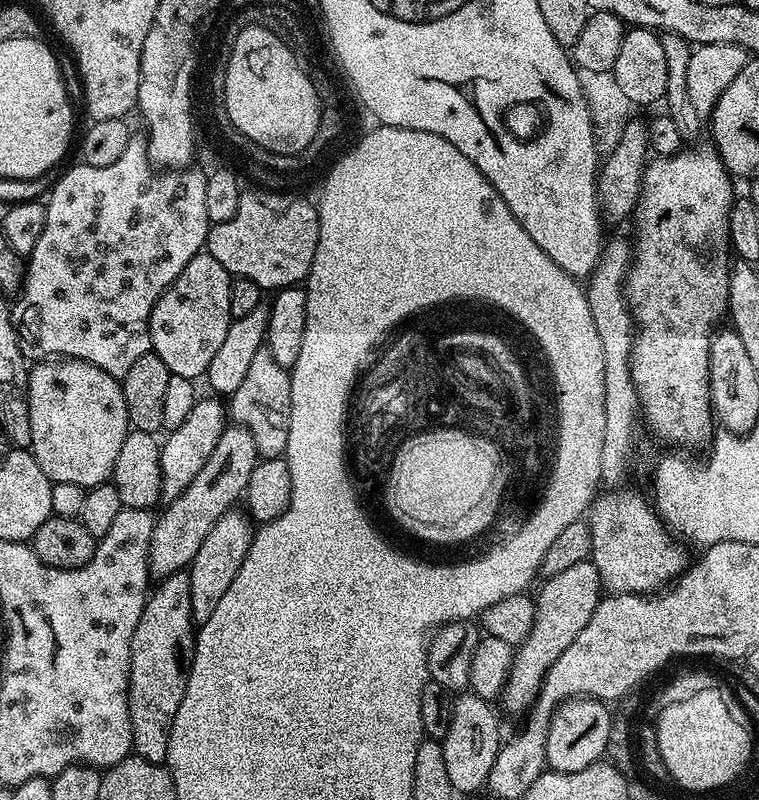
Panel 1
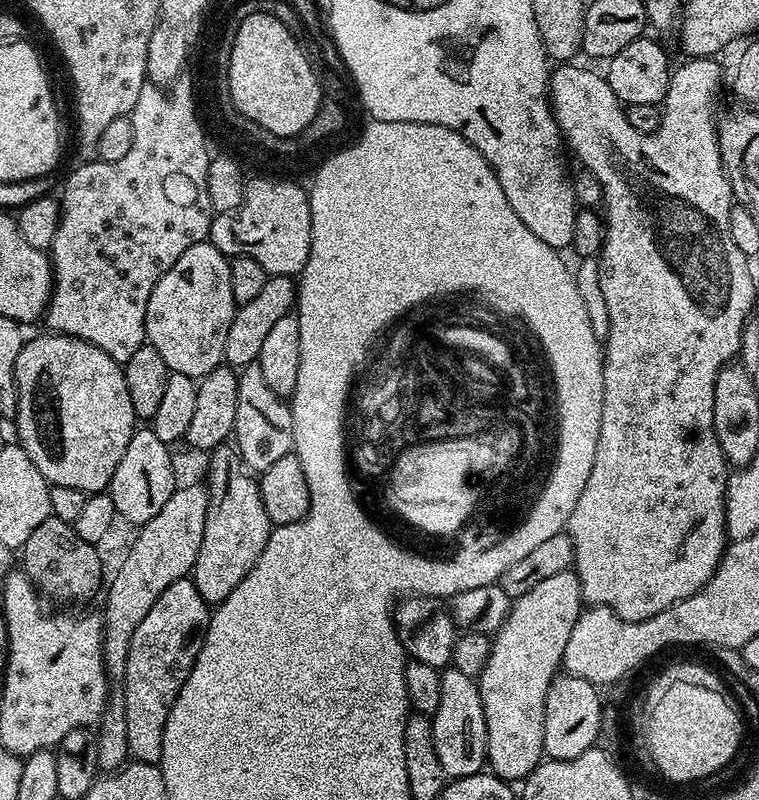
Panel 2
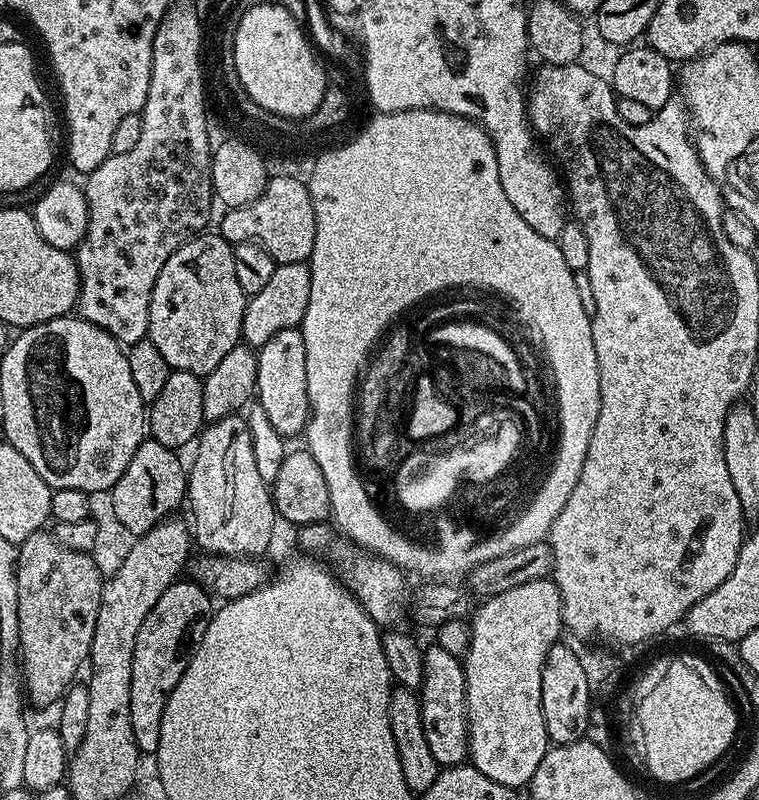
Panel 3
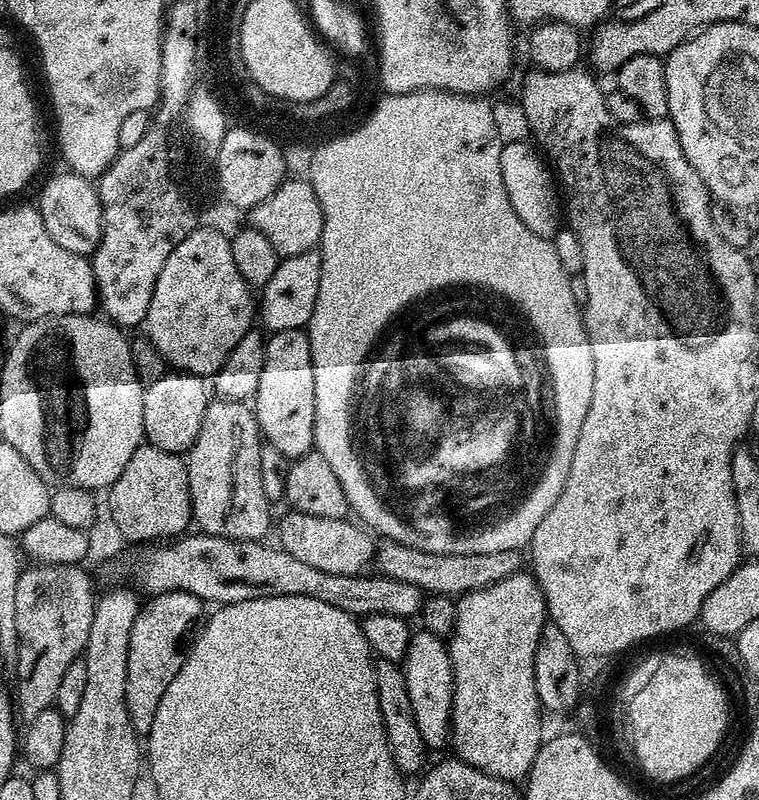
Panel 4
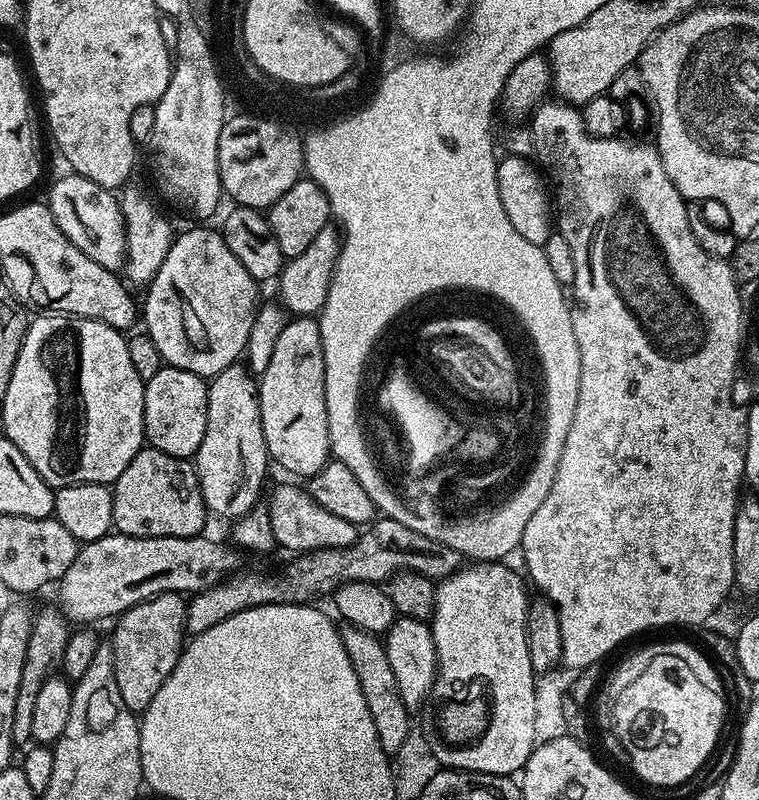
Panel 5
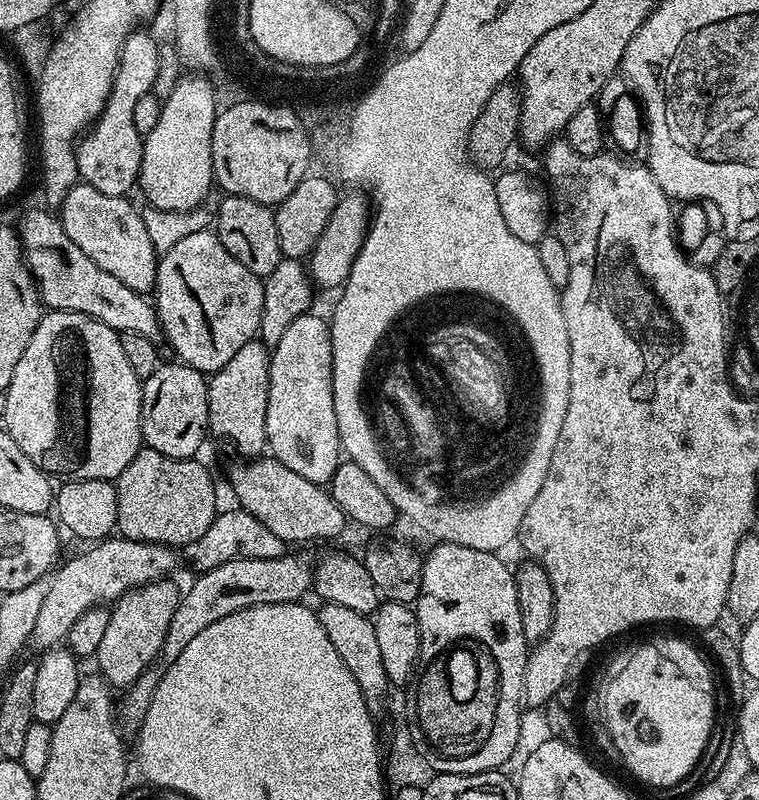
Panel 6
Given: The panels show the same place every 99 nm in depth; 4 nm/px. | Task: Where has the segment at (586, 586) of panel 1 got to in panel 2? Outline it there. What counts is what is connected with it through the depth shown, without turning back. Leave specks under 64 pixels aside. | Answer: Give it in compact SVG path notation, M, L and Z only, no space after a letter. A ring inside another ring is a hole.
M575 571L554 574L554 578L545 578L543 582L538 582L534 590L526 590L526 594L515 597L504 625L491 637L492 649L486 666L478 677L478 683L482 694L482 710L486 714L486 764L502 780L523 781L545 759L546 690L550 690L550 682L561 671L566 642L570 642L570 630L574 630L574 622L578 622L583 600L580 580Z

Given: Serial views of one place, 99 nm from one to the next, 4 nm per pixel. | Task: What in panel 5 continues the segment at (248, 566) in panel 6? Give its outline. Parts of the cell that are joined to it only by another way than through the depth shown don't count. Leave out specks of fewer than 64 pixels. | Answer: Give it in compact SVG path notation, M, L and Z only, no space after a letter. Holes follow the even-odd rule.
M387 518L373 519L350 546L305 552L297 560L300 561L290 565L284 576L280 572L241 570L227 576L220 584L195 593L187 601L187 631L192 636L197 636L210 630L210 626L254 606L307 604L315 601L315 596L320 596L323 592L335 593L341 584L349 584L354 580L380 584L391 580L399 572L416 572L420 576L427 576L433 582L439 582L444 577L452 575L462 564L459 548L451 548L449 544L443 544L422 534L419 528L402 526L402 522L394 522Z

